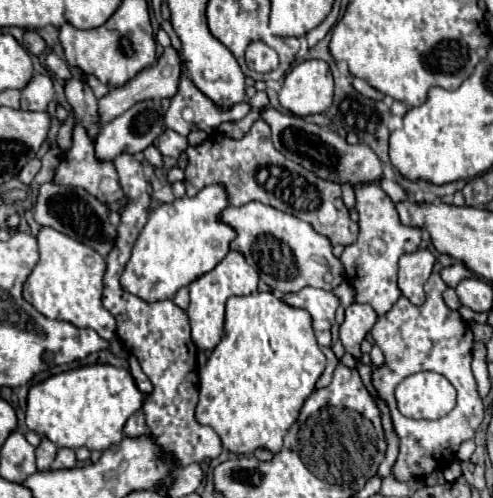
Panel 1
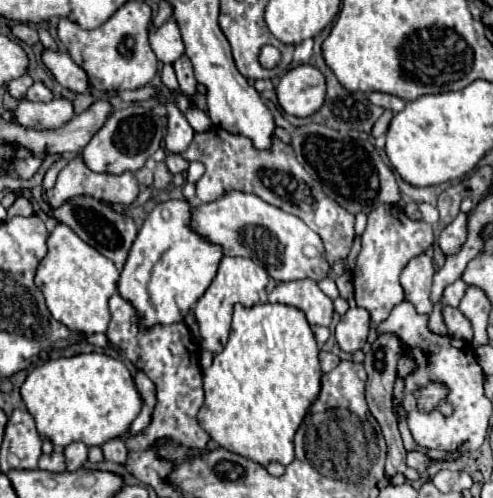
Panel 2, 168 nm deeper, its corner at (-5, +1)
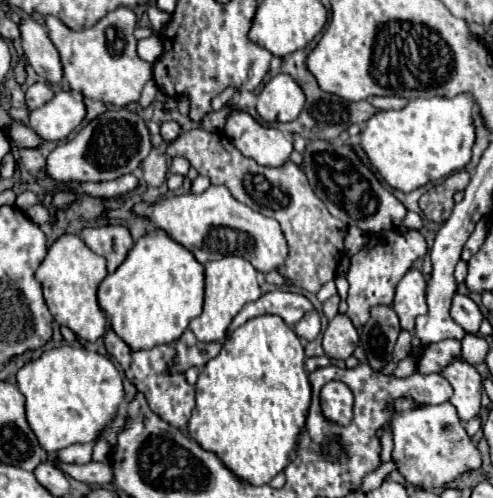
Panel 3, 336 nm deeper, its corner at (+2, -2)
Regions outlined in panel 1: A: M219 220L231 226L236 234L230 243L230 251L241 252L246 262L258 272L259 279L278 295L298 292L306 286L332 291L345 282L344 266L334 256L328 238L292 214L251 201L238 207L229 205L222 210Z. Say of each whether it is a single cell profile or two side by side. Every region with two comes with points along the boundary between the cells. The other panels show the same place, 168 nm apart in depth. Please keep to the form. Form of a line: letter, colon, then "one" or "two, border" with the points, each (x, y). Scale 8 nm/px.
A: one

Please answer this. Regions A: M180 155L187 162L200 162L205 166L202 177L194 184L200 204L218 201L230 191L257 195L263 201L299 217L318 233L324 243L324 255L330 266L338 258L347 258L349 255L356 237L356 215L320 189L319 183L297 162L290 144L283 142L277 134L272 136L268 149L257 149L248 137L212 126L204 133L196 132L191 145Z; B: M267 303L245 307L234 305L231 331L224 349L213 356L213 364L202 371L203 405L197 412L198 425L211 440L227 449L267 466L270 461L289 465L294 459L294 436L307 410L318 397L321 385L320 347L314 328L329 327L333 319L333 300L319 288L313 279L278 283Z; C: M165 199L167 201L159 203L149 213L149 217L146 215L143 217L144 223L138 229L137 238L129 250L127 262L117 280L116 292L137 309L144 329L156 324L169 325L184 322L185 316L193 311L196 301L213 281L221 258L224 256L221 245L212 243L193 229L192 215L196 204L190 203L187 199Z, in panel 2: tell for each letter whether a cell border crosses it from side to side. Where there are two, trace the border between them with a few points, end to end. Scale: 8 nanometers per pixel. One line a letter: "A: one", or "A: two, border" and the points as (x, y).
A: one
B: two, border (268, 302), (280, 302), (296, 306), (306, 316), (306, 320), (312, 329)
C: one

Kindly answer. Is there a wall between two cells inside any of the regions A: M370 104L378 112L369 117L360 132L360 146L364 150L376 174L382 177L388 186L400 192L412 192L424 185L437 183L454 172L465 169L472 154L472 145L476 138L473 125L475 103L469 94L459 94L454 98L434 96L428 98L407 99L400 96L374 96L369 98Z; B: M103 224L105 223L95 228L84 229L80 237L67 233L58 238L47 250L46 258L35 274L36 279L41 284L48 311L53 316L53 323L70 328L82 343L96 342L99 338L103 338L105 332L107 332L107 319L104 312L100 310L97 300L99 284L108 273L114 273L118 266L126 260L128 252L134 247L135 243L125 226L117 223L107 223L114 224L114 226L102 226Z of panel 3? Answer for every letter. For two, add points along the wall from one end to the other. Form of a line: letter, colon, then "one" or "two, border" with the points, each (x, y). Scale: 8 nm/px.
A: two, border (409, 99), (406, 105), (400, 109), (380, 109), (378, 111)
B: two, border (80, 236), (92, 250), (105, 259), (105, 268), (108, 272)

